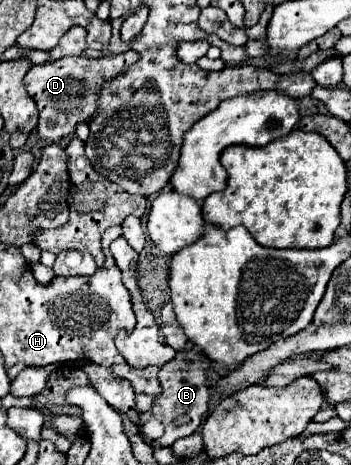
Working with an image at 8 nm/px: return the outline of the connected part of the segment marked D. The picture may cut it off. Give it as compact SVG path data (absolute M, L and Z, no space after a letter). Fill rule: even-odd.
M127 51L123 55L109 55L101 59L91 57L63 57L53 63L33 65L31 71L25 75L25 87L27 93L35 99L39 109L39 137L57 143L71 135L79 123L91 121L91 115L95 113L95 105L99 103L99 89L101 85L119 75L127 65L137 61L135 51Z

